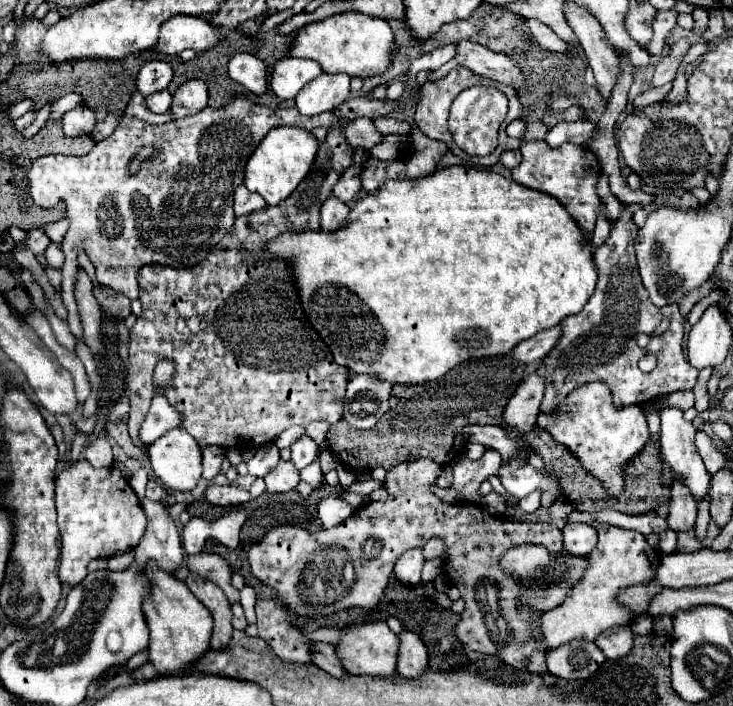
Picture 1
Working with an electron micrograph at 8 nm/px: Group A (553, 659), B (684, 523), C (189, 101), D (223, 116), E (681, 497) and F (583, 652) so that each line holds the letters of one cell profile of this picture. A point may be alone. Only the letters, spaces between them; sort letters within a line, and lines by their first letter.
A F
B E
C
D

